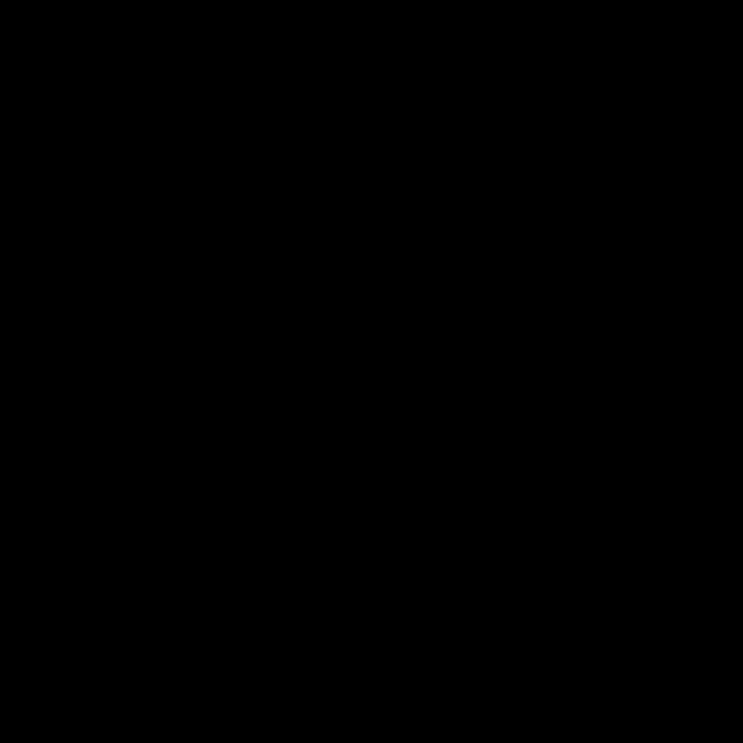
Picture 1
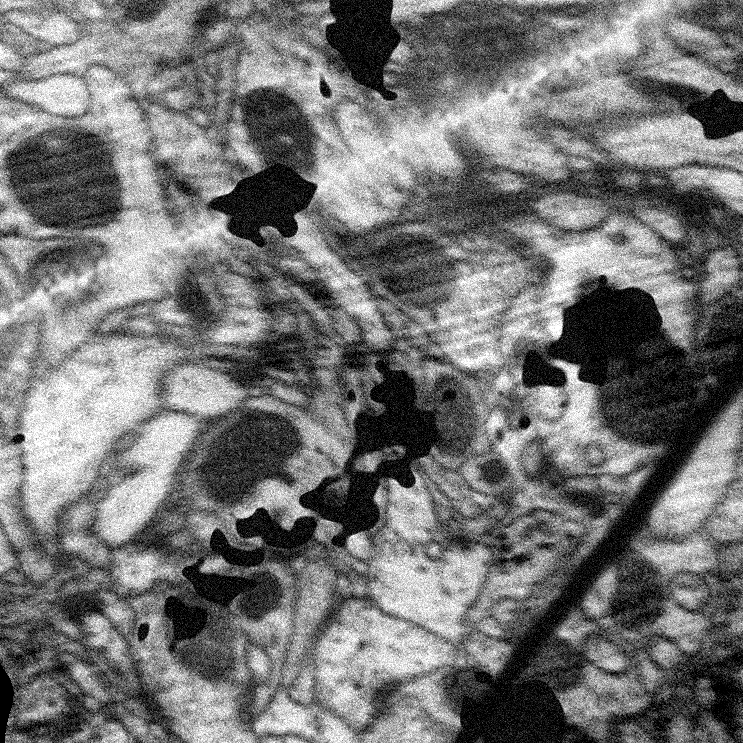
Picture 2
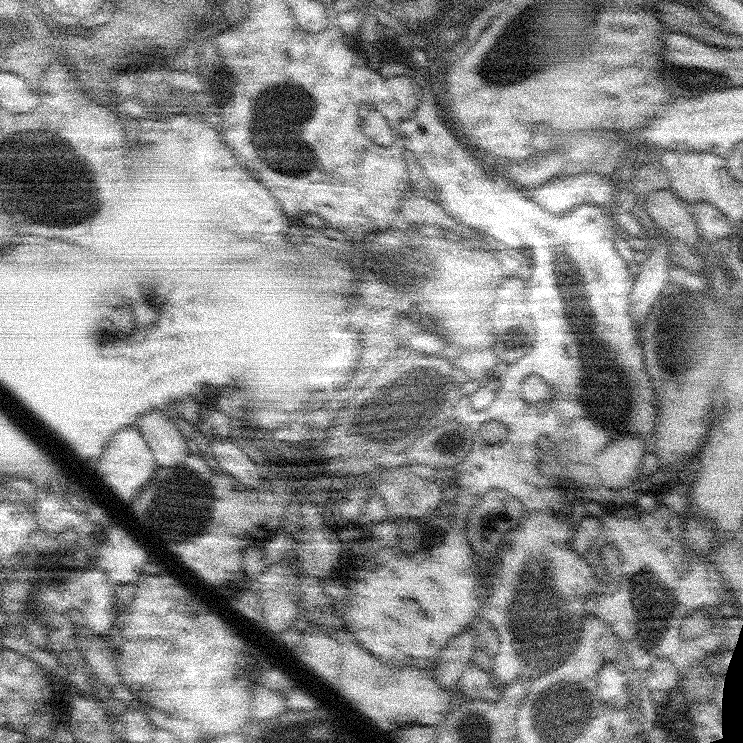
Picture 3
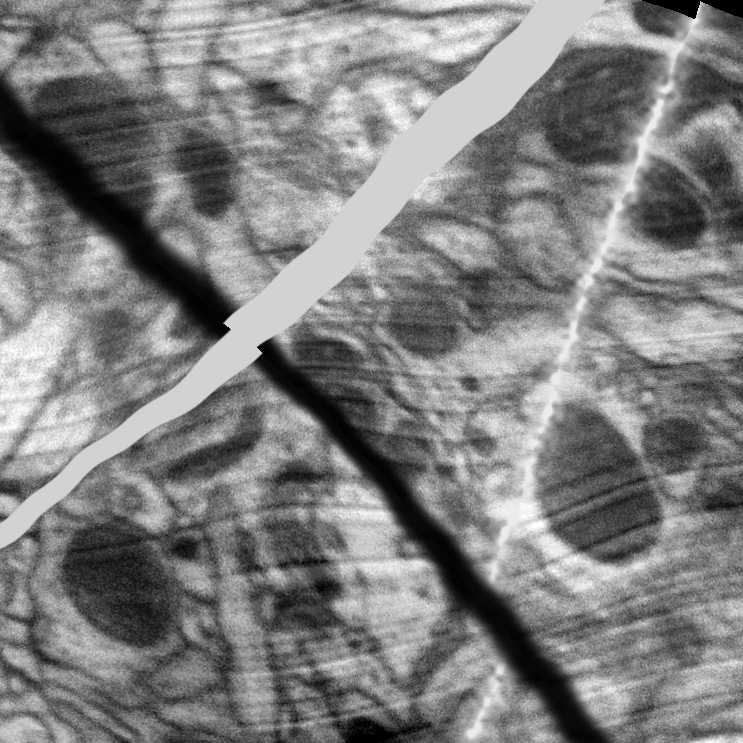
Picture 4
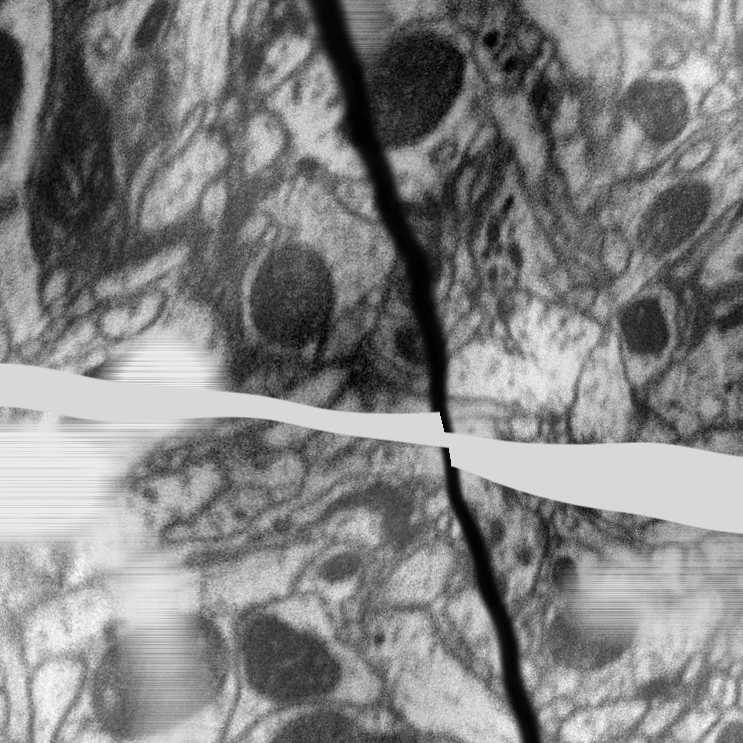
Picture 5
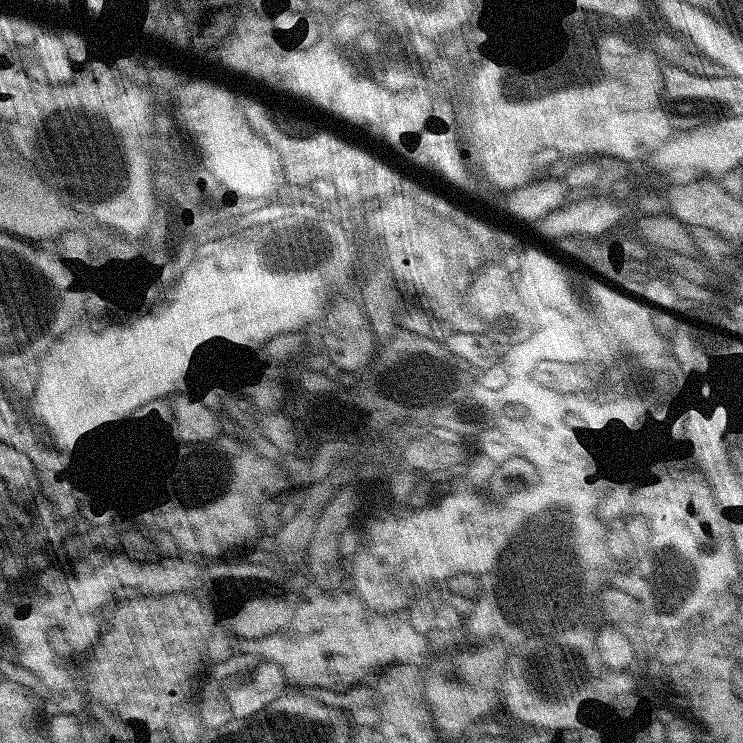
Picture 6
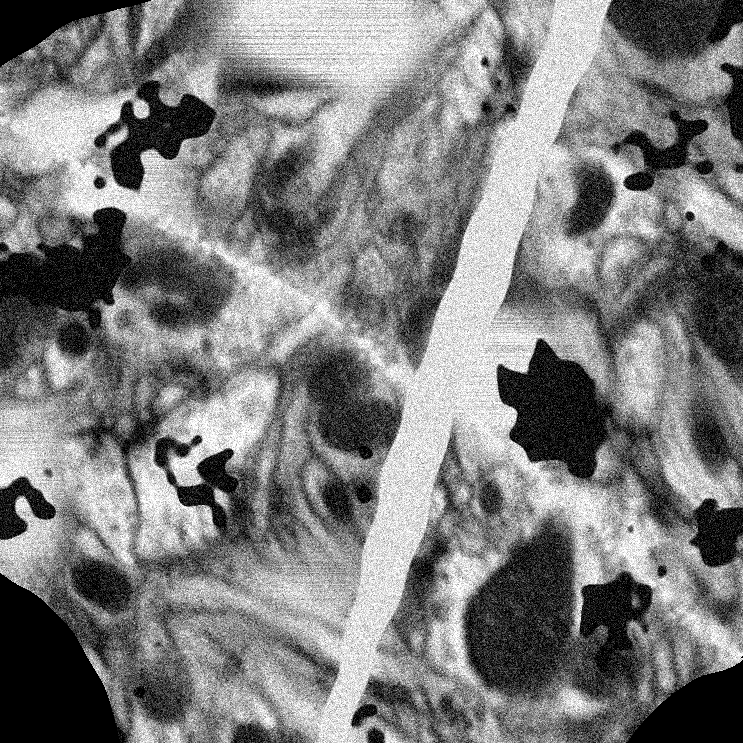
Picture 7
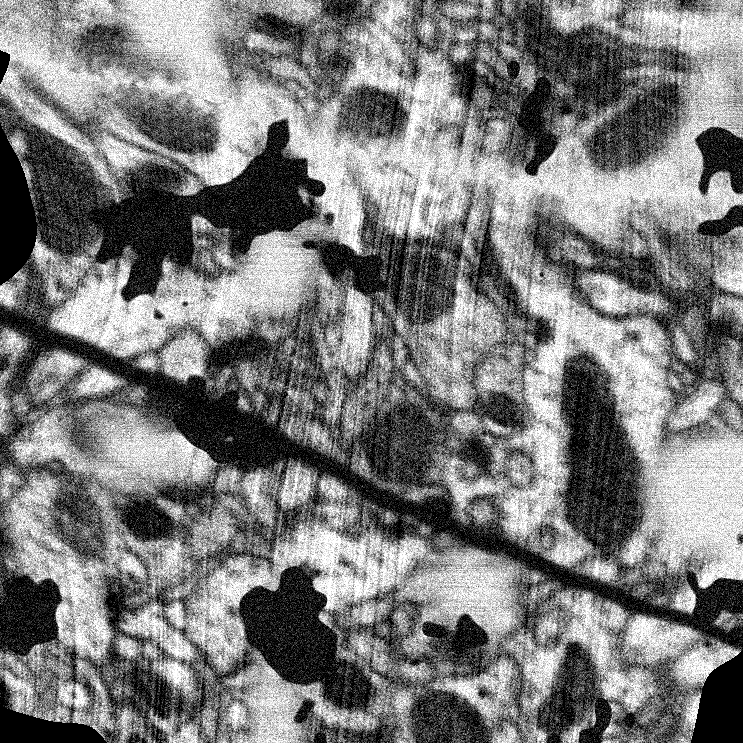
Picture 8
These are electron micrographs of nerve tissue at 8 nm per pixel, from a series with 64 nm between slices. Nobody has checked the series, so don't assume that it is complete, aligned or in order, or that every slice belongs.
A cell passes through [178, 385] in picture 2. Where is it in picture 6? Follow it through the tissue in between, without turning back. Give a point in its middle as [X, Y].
[195, 421]

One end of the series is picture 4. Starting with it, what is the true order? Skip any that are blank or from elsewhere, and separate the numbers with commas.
4, 7, 5, 2, 8, 3, 6

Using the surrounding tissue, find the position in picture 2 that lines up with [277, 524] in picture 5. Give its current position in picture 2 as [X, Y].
[240, 261]

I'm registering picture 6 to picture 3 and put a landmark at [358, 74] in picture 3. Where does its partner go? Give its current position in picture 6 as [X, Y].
[355, 88]

